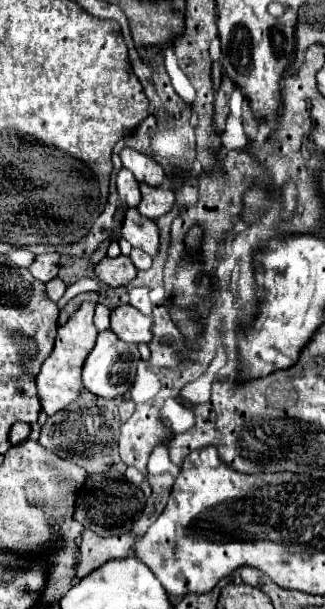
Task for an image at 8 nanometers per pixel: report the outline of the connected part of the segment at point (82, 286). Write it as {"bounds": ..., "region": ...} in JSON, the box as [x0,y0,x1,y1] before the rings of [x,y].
{"bounds":[58,277,99,310],"region":[[[83,277],[76,284],[70,285],[70,288],[66,290],[66,294],[62,296],[62,300],[58,300],[58,308],[62,310],[72,298],[84,292],[97,292],[99,289],[99,282],[93,278]]]}

